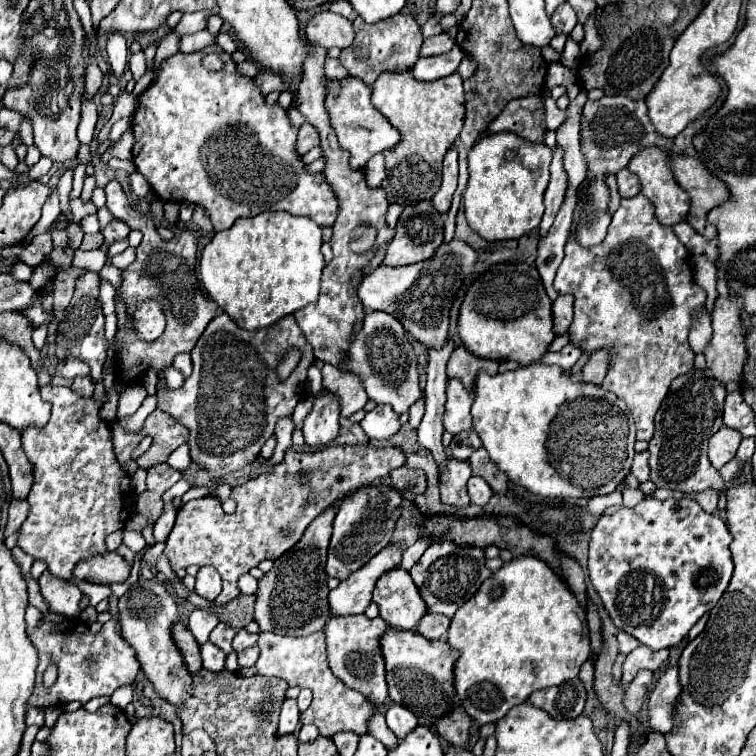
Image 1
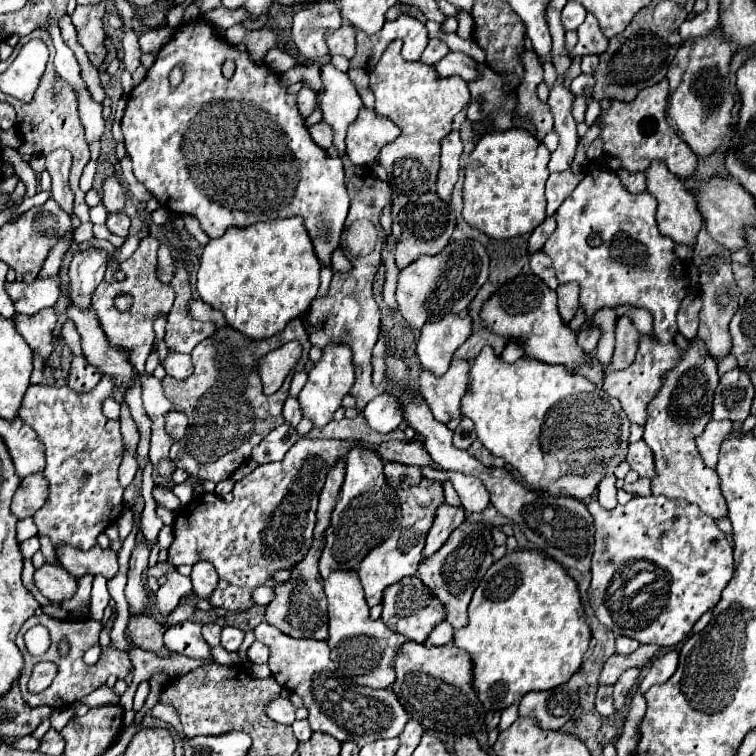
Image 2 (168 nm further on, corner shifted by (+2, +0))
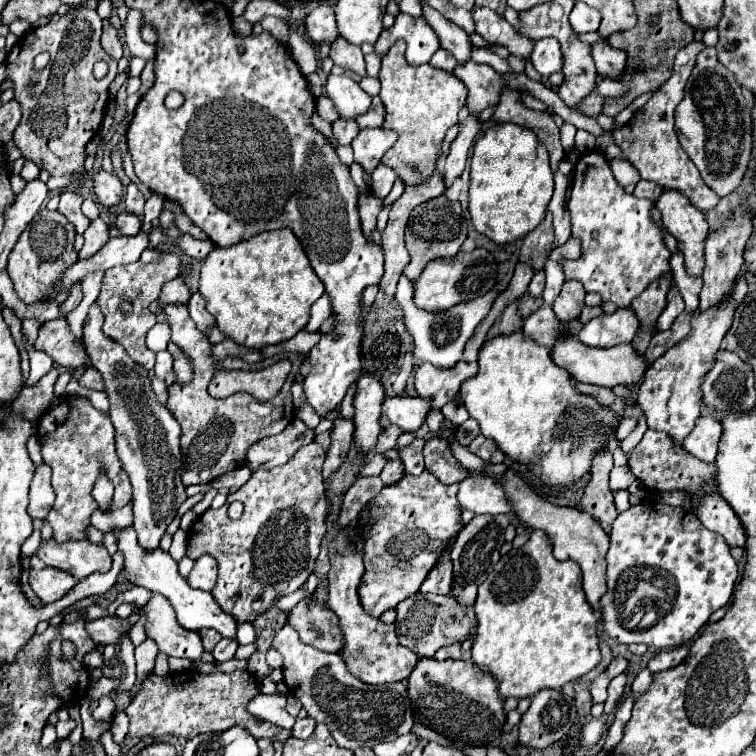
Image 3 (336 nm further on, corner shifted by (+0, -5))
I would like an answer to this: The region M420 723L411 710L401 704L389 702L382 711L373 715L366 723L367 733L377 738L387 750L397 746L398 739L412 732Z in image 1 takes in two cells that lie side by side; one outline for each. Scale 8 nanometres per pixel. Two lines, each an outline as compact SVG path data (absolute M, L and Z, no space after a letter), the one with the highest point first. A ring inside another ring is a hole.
M389 702L382 711L385 714L387 726L398 739L404 738L420 723L420 718L401 704Z
M383 711L377 712L367 721L366 728L368 728L367 733L377 738L389 751L391 748L397 746L399 740L395 736L395 733L387 726L387 721L384 716Z

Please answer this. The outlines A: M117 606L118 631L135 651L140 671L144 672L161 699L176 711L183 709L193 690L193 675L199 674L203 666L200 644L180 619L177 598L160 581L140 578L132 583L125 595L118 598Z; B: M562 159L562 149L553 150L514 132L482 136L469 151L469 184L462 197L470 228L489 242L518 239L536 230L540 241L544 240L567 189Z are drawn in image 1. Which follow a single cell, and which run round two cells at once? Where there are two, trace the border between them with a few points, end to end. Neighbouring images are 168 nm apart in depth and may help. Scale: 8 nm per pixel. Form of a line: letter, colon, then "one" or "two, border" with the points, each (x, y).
A: two, border (180, 620), (171, 628), (172, 637), (174, 644), (183, 656), (186, 668), (192, 675)
B: two, border (554, 150), (549, 165), (549, 179), (543, 195), (545, 209), (537, 229)

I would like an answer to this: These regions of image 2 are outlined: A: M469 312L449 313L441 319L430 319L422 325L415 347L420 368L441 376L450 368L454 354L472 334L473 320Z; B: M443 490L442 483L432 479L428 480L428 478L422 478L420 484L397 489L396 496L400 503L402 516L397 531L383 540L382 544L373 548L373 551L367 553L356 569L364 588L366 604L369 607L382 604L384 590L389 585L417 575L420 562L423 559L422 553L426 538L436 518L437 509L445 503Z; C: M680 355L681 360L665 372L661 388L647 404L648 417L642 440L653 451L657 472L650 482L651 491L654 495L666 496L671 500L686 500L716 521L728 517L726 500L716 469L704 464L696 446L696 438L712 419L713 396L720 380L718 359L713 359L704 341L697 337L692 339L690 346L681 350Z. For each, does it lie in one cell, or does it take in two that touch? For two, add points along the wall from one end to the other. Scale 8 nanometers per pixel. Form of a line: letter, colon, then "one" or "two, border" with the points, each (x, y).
A: one
B: one
C: one

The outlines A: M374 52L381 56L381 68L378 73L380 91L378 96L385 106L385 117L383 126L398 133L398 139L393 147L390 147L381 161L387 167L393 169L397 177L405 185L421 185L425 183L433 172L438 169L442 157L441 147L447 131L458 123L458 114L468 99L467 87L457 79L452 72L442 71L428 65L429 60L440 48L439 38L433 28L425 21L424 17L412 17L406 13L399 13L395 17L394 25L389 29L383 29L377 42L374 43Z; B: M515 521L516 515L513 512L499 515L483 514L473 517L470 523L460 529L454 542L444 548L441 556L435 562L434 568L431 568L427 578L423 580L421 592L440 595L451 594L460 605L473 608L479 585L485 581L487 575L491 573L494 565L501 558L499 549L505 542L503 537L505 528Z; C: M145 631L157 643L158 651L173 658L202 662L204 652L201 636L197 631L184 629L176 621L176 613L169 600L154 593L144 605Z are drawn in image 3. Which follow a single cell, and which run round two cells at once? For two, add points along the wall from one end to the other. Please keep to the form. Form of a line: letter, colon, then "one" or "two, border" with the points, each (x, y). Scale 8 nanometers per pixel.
A: two, border (382, 57), (400, 39), (405, 45), (404, 59), (409, 64), (427, 64)
B: two, border (451, 545), (449, 551), (451, 561), (450, 593)
C: one

